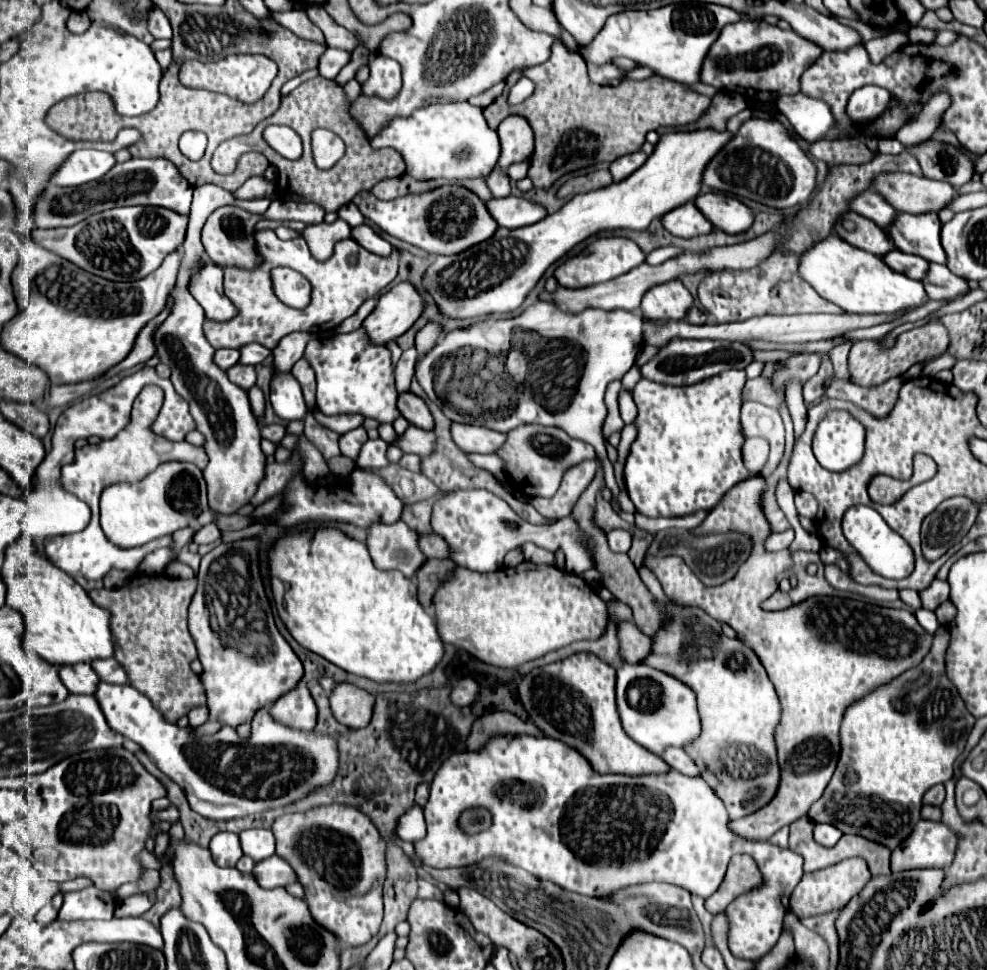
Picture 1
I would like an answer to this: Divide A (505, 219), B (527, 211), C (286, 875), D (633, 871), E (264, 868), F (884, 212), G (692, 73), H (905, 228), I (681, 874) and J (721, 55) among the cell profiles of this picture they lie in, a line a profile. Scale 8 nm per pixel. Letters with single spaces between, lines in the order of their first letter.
A B
C E
D I
F
G
H
J

